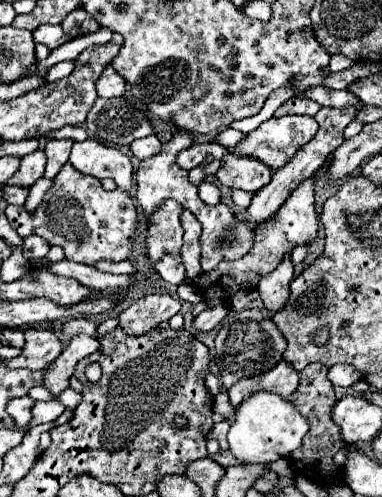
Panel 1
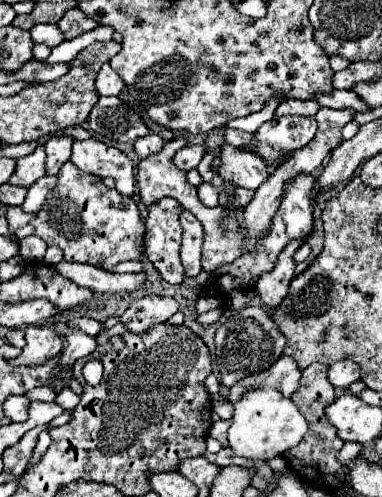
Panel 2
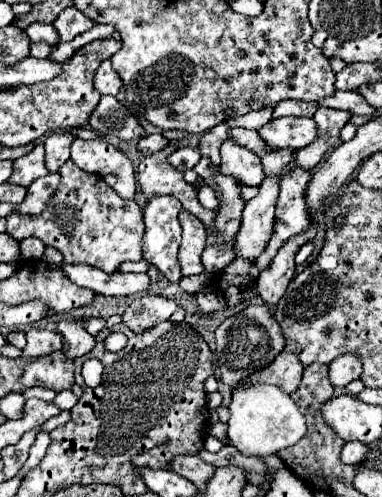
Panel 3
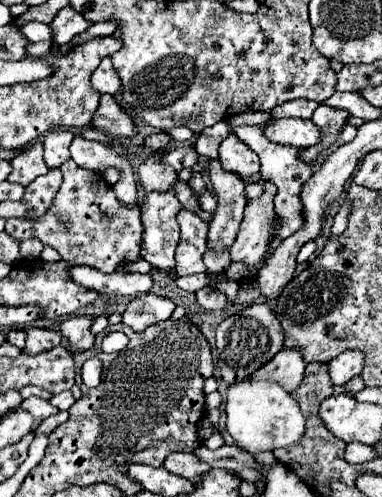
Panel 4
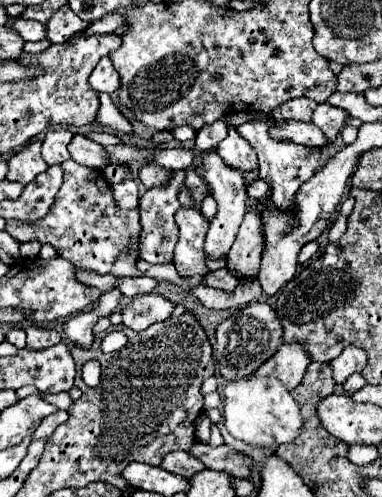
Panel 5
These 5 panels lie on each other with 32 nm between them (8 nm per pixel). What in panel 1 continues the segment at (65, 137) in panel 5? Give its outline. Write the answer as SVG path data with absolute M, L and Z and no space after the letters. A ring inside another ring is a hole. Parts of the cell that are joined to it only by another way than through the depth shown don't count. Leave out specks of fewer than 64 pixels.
M50 138L44 146L44 152L46 152L46 178L54 178L60 168L68 162L68 156L70 156L70 148L72 148L74 140L70 138L64 138L64 140L56 140L56 138Z

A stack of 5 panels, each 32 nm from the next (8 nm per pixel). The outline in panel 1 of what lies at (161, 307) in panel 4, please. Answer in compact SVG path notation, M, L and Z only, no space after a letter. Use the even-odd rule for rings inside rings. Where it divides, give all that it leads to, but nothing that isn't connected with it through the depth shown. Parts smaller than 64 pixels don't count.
M150 294L134 300L120 316L120 326L126 334L142 336L148 330L160 326L180 312L180 302L170 294Z

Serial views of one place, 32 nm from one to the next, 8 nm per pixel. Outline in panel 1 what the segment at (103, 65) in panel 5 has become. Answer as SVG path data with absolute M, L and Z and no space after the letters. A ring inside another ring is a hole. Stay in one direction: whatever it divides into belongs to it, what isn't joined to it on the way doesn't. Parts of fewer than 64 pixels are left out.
M108 66L100 74L100 80L96 82L96 86L98 86L98 96L102 96L102 98L114 98L114 96L122 96L124 94L126 80L116 70L112 70Z

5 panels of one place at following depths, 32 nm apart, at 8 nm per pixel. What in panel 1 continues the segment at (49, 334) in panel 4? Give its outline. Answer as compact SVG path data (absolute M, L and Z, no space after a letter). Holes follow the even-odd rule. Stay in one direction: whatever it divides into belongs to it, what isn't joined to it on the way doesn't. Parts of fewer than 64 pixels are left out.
M28 328L26 330L26 346L22 354L12 360L4 360L10 368L30 368L40 370L46 368L56 356L62 352L62 340L50 328Z

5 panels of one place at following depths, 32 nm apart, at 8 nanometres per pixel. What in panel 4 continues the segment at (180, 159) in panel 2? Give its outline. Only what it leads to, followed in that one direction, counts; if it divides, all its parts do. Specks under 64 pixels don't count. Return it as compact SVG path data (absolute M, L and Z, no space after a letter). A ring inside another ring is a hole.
M174 148L162 154L162 162L172 166L174 170L184 170L184 168L192 168L198 160L198 154L194 148Z

